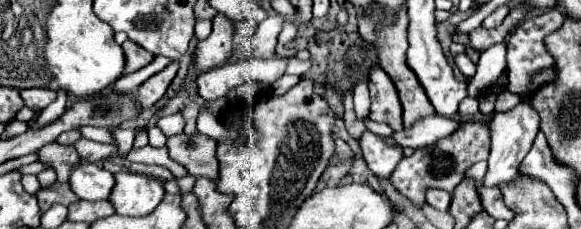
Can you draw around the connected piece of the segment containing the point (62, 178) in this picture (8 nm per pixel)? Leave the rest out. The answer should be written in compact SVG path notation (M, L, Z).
M55 142L37 150L37 156L41 162L49 162L53 166L53 170L59 176L59 182L69 182L71 170L81 162L71 146L57 146Z

